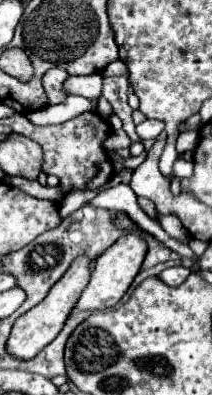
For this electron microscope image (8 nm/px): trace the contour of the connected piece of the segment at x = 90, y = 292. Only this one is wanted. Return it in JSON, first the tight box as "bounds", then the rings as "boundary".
{"bounds":[77,234,147,310],"boundary":[[[123,234],[113,246],[109,246],[97,260],[95,260],[95,268],[91,274],[91,280],[87,284],[87,288],[83,290],[77,308],[79,310],[103,310],[103,308],[111,308],[115,306],[123,294],[129,290],[133,278],[139,274],[139,268],[143,264],[143,258],[147,254],[147,242],[135,234]]]}

